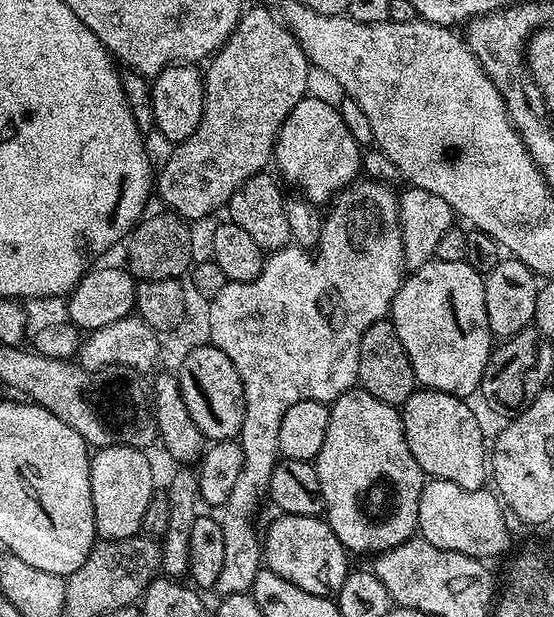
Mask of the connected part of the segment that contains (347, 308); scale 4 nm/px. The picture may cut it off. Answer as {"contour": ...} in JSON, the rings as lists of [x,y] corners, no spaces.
{"contour":[[[358,179],[353,184],[346,185],[333,198],[327,212],[329,214],[324,214],[321,223],[321,234],[317,240],[314,253],[301,248],[296,243],[290,243],[283,249],[270,252],[265,257],[265,265],[261,268],[261,273],[255,279],[228,282],[208,302],[210,303],[209,333],[213,336],[210,337],[212,344],[216,345],[219,351],[223,351],[223,355],[227,355],[227,359],[231,359],[231,363],[235,363],[235,371],[239,371],[241,382],[243,383],[243,391],[245,392],[245,414],[243,415],[243,423],[241,424],[241,432],[239,434],[245,470],[241,472],[239,479],[235,479],[235,487],[231,487],[228,499],[225,500],[224,505],[220,506],[219,509],[219,520],[223,527],[223,571],[219,571],[219,579],[217,580],[215,589],[216,592],[219,591],[218,594],[221,597],[250,592],[255,583],[255,575],[263,567],[263,541],[259,536],[259,531],[257,535],[257,529],[253,526],[253,516],[257,513],[257,504],[260,503],[261,496],[262,499],[266,496],[269,480],[271,479],[271,471],[275,471],[279,460],[277,451],[279,447],[279,423],[283,423],[283,415],[287,415],[287,411],[291,407],[295,407],[295,403],[299,403],[300,401],[332,403],[336,401],[340,393],[346,393],[348,389],[354,388],[358,384],[359,343],[363,339],[363,331],[367,331],[367,327],[371,327],[371,323],[382,320],[390,312],[395,295],[401,290],[403,274],[407,269],[403,235],[401,234],[401,207],[398,194],[396,192],[393,194],[391,186],[384,185],[381,181],[364,181],[364,179]]]}

